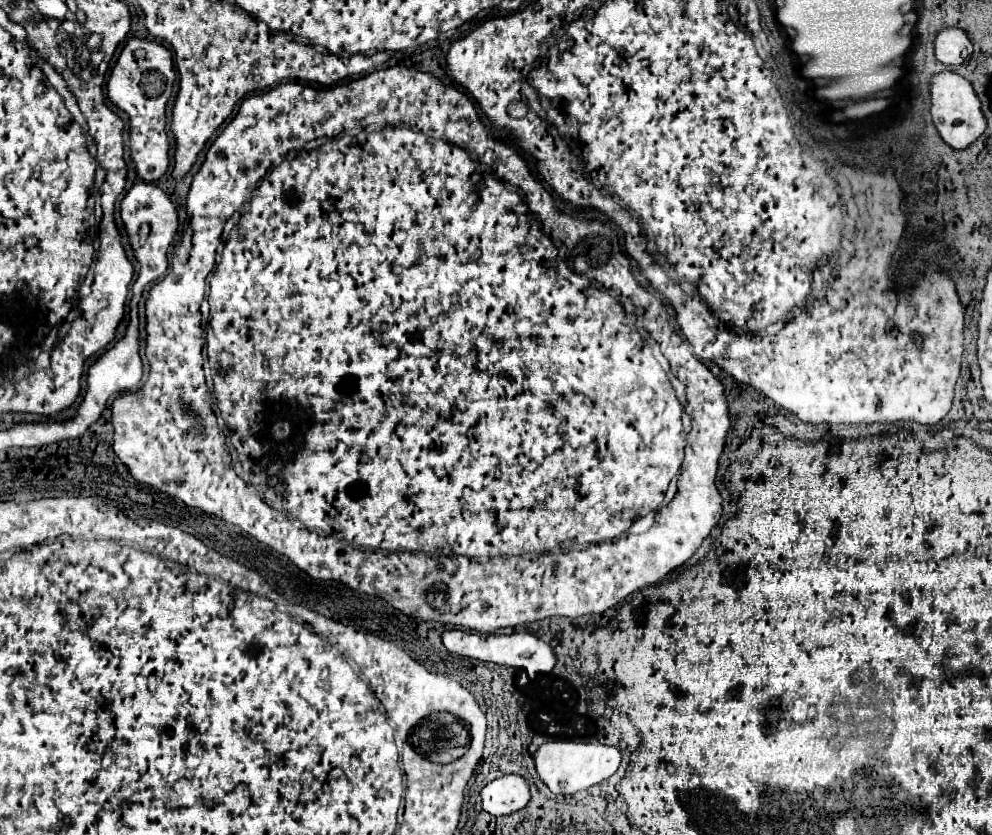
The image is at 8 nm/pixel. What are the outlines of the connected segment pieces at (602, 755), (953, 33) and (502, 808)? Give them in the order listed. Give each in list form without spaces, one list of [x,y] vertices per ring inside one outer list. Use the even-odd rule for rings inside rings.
[[[554,740],[536,752],[536,772],[540,780],[554,792],[554,794],[574,794],[580,790],[586,790],[606,778],[610,778],[620,762],[622,754],[616,746],[604,746],[604,744],[586,744],[586,742],[572,742],[572,740]]]
[[[944,28],[936,36],[936,58],[944,66],[960,66],[972,56],[972,42],[960,28]]]
[[[508,774],[492,780],[482,788],[482,806],[492,816],[508,816],[526,808],[530,802],[530,790],[522,776]]]

